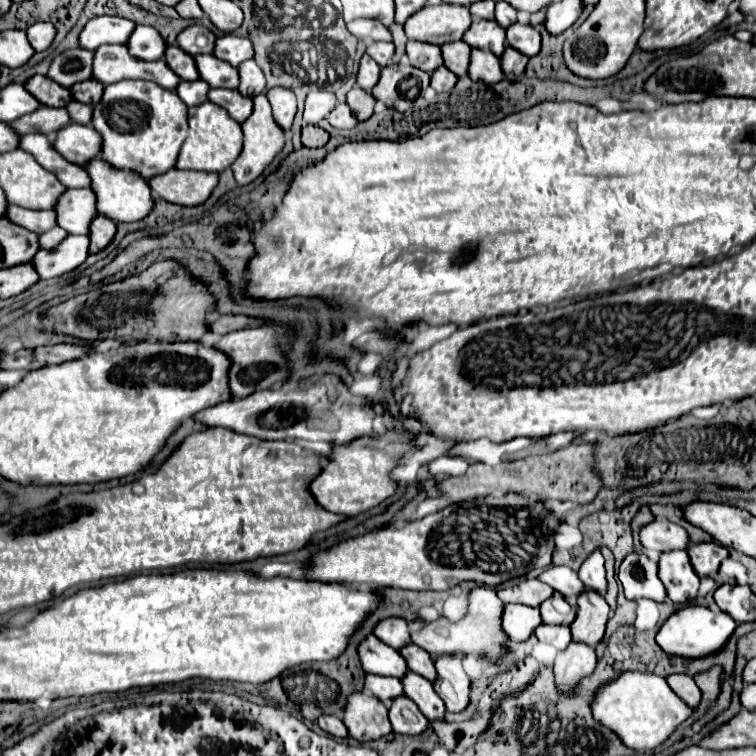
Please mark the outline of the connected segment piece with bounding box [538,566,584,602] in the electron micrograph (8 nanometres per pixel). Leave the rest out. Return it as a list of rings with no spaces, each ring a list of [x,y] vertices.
[[[550,566],[538,576],[538,580],[552,586],[562,596],[568,596],[568,600],[572,602],[580,594],[580,590],[584,590],[584,584],[580,582],[578,574],[568,566]]]

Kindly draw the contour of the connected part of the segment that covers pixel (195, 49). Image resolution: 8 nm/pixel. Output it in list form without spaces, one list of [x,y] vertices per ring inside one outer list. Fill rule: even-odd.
[[[188,26],[186,30],[182,30],[176,38],[176,44],[188,52],[190,56],[198,56],[198,54],[208,54],[214,48],[214,40],[216,36],[204,28],[204,26]]]

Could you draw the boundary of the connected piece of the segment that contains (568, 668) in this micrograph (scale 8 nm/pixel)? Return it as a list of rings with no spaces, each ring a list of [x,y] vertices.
[[[572,640],[566,650],[558,652],[556,662],[554,662],[558,690],[570,692],[572,686],[576,686],[582,676],[588,676],[594,672],[596,662],[598,662],[598,658],[596,658],[592,646]]]

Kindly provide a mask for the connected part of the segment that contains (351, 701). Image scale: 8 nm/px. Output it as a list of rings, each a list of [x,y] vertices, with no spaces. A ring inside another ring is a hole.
[[[354,692],[348,696],[342,722],[348,728],[348,734],[358,742],[376,740],[392,732],[388,708],[384,702],[376,700],[376,696],[370,696],[366,692]]]

